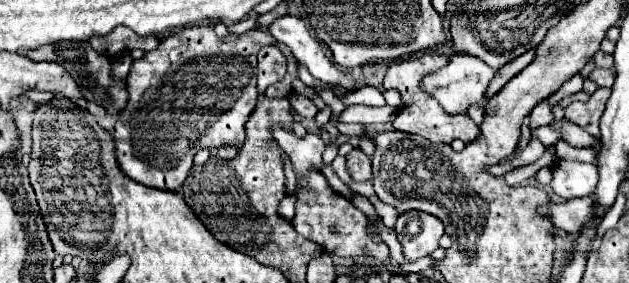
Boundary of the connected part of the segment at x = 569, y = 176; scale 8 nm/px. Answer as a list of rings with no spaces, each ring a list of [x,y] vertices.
[[[557,160],[551,166],[551,172],[553,172],[553,180],[549,186],[563,200],[591,196],[591,192],[595,190],[595,184],[599,180],[595,164]]]

